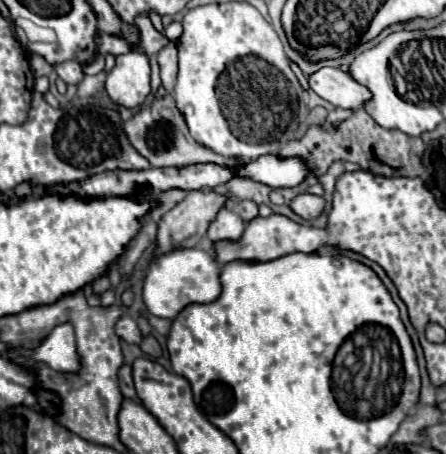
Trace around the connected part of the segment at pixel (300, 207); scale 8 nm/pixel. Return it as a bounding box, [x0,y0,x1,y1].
[291,193,325,221]

